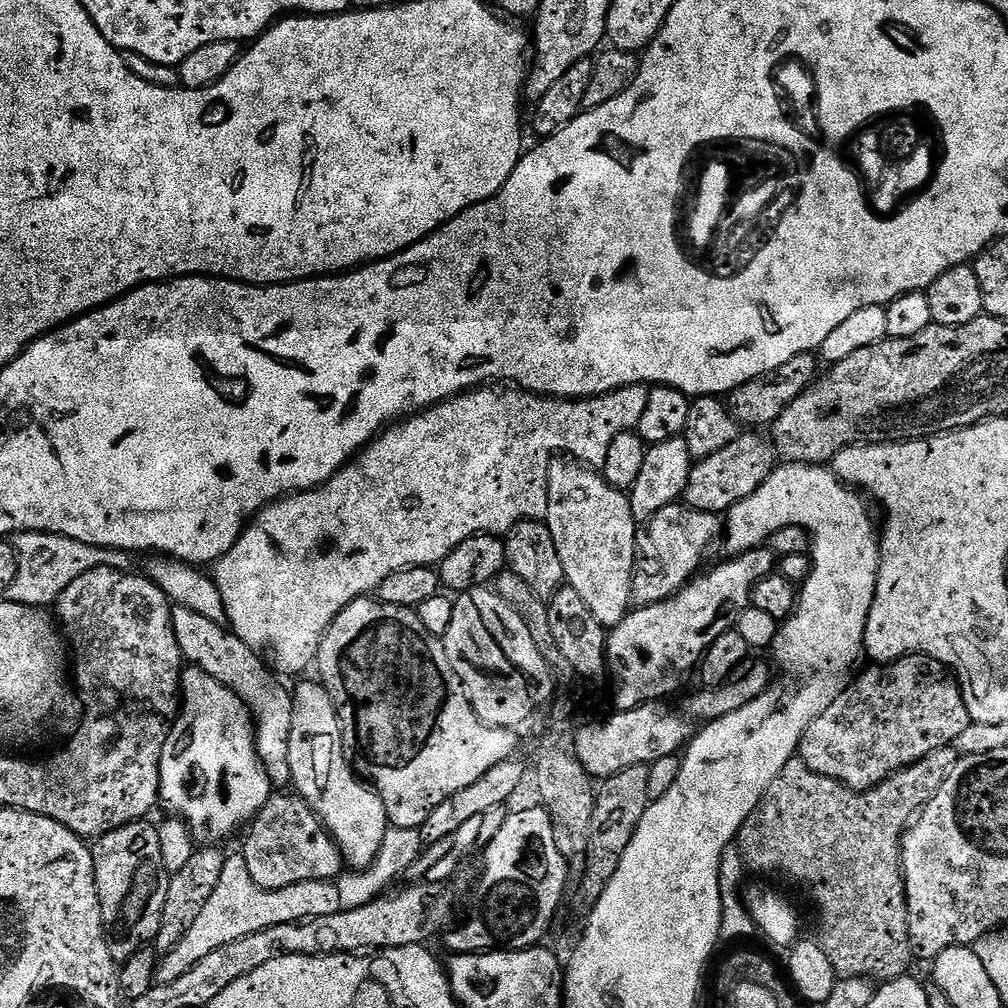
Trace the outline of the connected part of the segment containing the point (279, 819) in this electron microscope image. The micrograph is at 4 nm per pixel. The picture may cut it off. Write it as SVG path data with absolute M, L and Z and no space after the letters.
M273 794L262 806L260 813L247 825L248 837L244 840L242 855L246 862L246 870L250 870L250 878L258 886L266 890L282 890L286 886L294 886L298 882L311 880L335 881L340 871L345 871L344 855L336 844L336 839L324 827L324 823L314 814L314 810L298 794L280 796Z

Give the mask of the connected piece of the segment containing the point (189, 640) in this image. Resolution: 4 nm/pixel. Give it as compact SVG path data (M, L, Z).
M177 606L172 609L172 625L181 657L191 667L200 668L218 682L222 682L227 688L233 688L247 702L248 708L252 711L252 718L256 721L260 761L268 769L268 776L273 785L291 785L290 730L294 726L292 692L279 684L281 681L262 659L261 653L246 646L246 642L242 642L231 627L212 622L195 610Z

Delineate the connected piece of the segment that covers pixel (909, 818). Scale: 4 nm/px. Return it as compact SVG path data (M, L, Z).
M955 747L939 748L909 768L893 772L890 778L868 792L855 792L834 778L812 772L810 766L794 758L786 762L778 778L770 782L760 805L741 826L738 847L749 873L785 876L808 891L820 919L818 943L826 950L826 958L830 958L830 966L834 966L837 977L863 976L887 982L909 975L908 967L914 964L914 957L908 941L908 903L904 897L900 846L906 829L930 798L938 794L938 786L946 782L957 759Z

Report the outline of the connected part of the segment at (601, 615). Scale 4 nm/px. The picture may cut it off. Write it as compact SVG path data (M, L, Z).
M556 458L548 466L548 514L546 523L550 534L554 538L554 546L558 546L558 558L562 562L562 568L567 585L578 591L582 597L582 602L589 606L594 618L605 628L611 628L622 620L626 612L631 607L632 598L632 578L635 572L636 557L636 537L638 535L638 522L633 518L633 510L629 504L628 496L619 488L614 488L604 481L603 475L595 468L589 468L571 458Z

